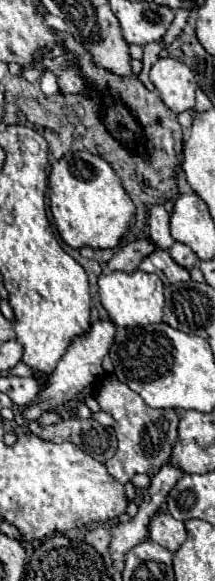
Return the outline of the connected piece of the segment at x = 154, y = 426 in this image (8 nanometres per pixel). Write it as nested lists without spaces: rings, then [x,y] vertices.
[[[105,375],[101,381],[101,387],[95,393],[95,399],[101,405],[101,411],[109,413],[115,423],[115,435],[117,435],[117,451],[115,455],[105,463],[111,477],[115,477],[119,483],[131,481],[133,475],[145,473],[153,477],[171,457],[173,445],[177,443],[177,425],[179,415],[175,409],[151,409],[139,393],[131,391],[125,383],[121,383],[115,375]]]

